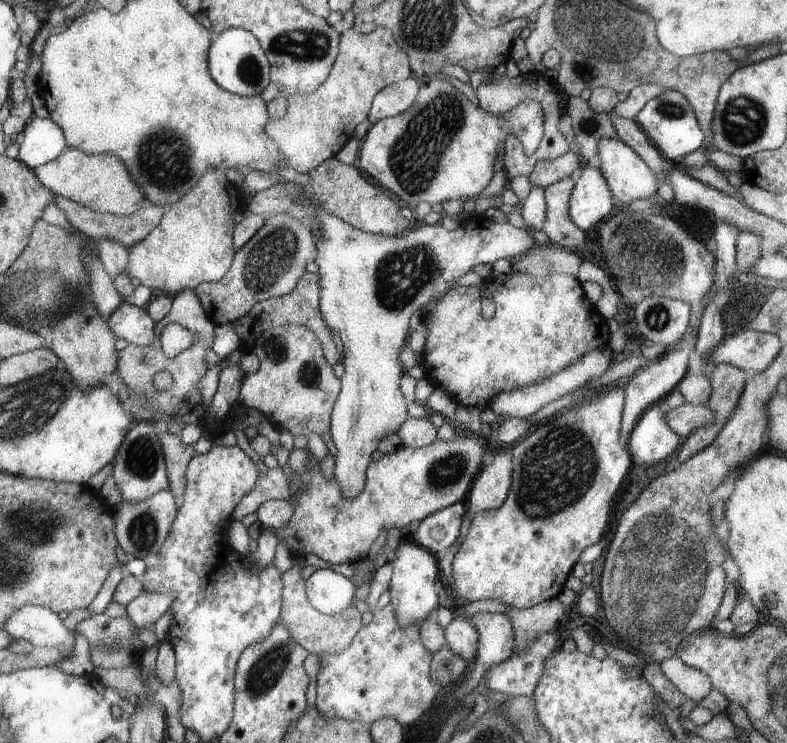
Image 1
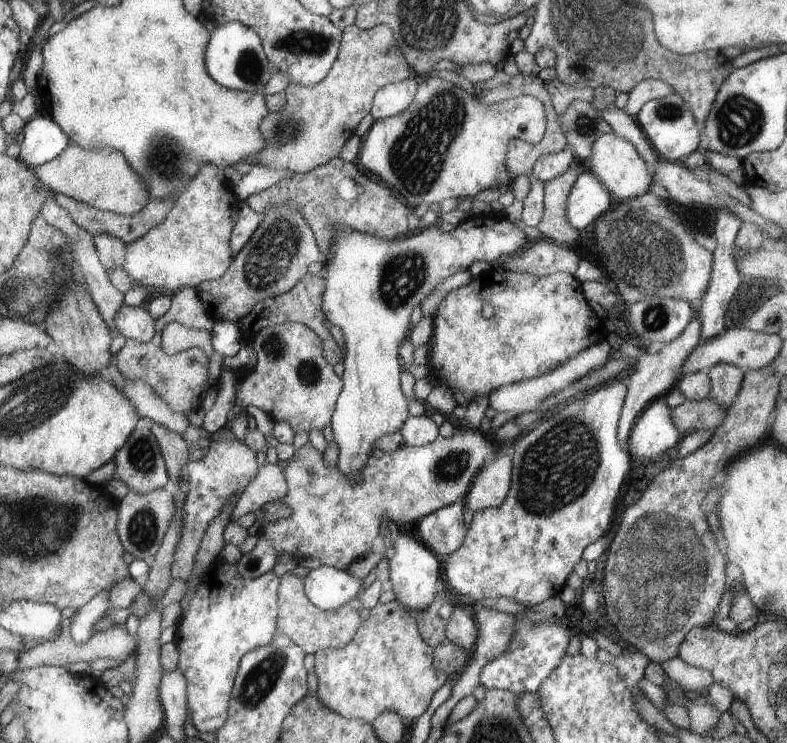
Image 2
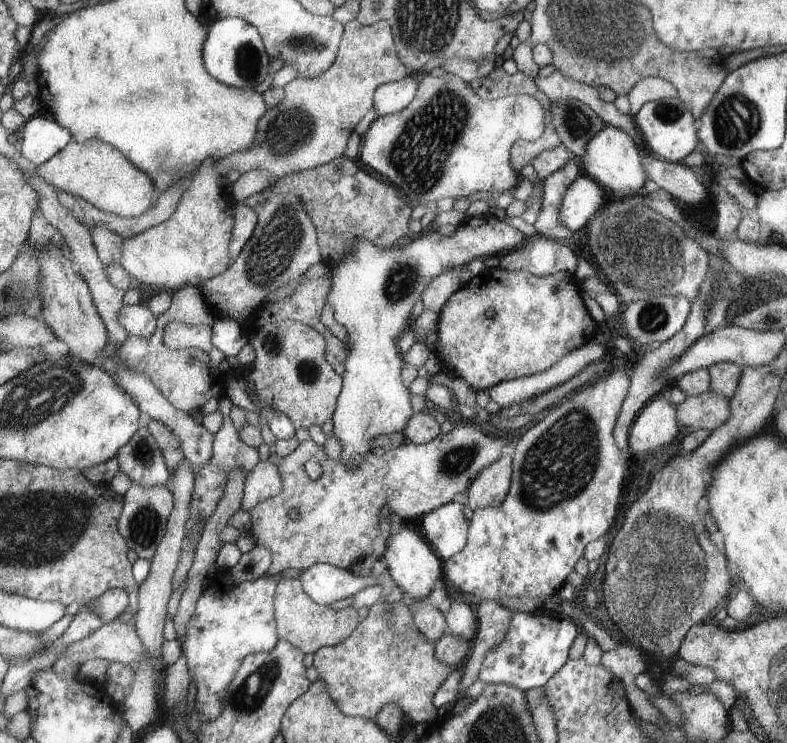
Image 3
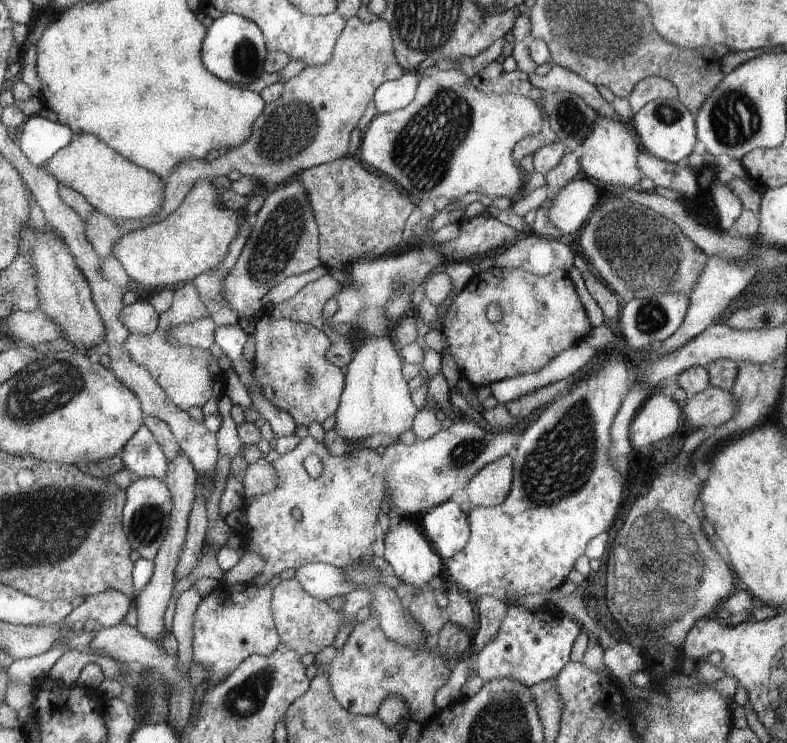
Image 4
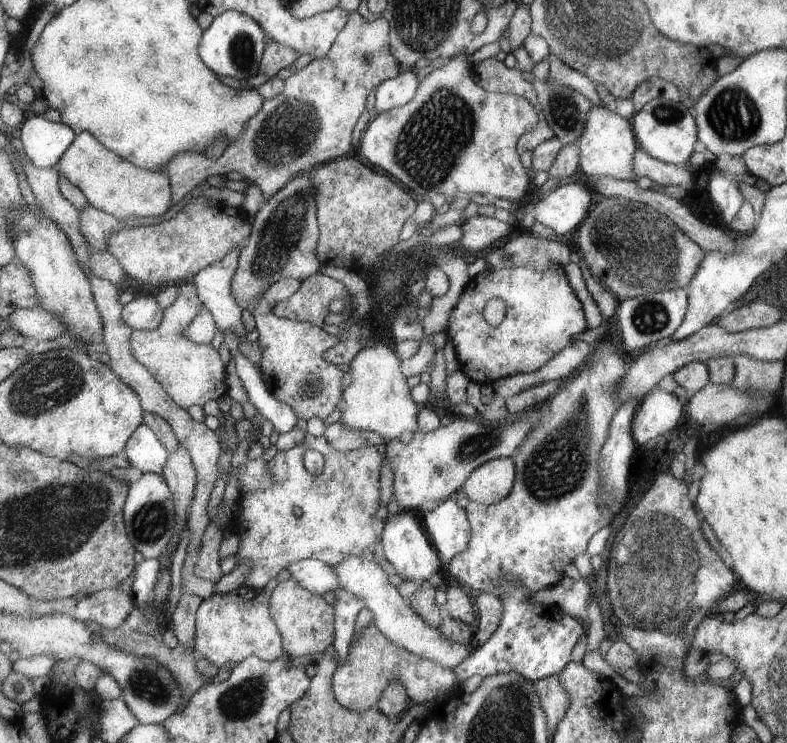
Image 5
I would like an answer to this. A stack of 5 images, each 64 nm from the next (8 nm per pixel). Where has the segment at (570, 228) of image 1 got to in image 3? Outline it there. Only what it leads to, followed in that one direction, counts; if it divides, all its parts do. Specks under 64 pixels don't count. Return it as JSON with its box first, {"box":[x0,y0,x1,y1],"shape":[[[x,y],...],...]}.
{"box":[533,158,581,244],"shape":[[[571,158],[561,170],[557,170],[553,176],[543,180],[543,204],[533,224],[537,236],[545,236],[549,240],[567,244],[573,232],[563,228],[561,218],[559,218],[559,208],[561,208],[567,188],[579,176],[581,176],[581,162],[579,158]]]}

